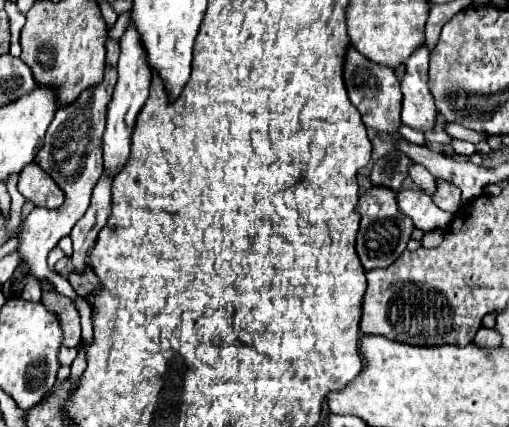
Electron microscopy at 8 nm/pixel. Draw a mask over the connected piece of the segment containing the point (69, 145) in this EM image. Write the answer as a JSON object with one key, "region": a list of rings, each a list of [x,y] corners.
{"region":[[[107,66],[105,68],[105,78],[103,78],[103,82],[99,86],[93,86],[91,90],[85,90],[79,96],[79,100],[73,102],[71,106],[57,110],[57,114],[55,114],[55,118],[49,124],[49,130],[45,134],[43,148],[37,154],[37,164],[43,166],[43,170],[63,190],[65,202],[59,208],[55,208],[55,210],[39,208],[37,212],[31,212],[27,216],[27,220],[23,222],[25,224],[23,232],[19,234],[19,240],[21,240],[21,246],[19,246],[21,264],[27,264],[29,272],[33,276],[37,276],[39,280],[43,280],[43,278],[49,280],[61,294],[75,302],[80,313],[81,336],[87,342],[91,342],[93,337],[91,306],[90,304],[88,305],[85,298],[76,294],[71,284],[63,276],[59,276],[55,270],[49,270],[49,266],[47,266],[47,254],[51,252],[53,246],[57,246],[57,242],[63,236],[69,236],[69,232],[75,226],[75,222],[85,214],[85,210],[89,206],[89,200],[91,200],[91,192],[93,192],[97,180],[103,174],[105,116],[107,116],[107,106],[111,102],[115,84],[117,84],[117,68]]]}

